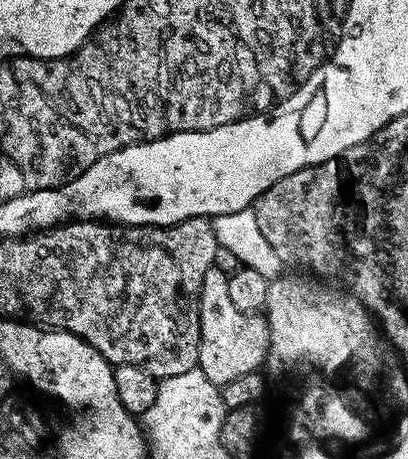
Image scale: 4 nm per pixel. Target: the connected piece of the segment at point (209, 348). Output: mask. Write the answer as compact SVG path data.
M215 268L204 275L198 315L200 316L200 352L197 369L202 370L204 376L212 380L212 384L221 388L224 384L228 384L228 380L248 376L248 372L258 370L263 365L267 349L270 347L270 326L261 313L245 314L240 312L240 308L236 308L236 304L232 304L232 299L228 297L228 274L225 269L222 271L221 268Z

